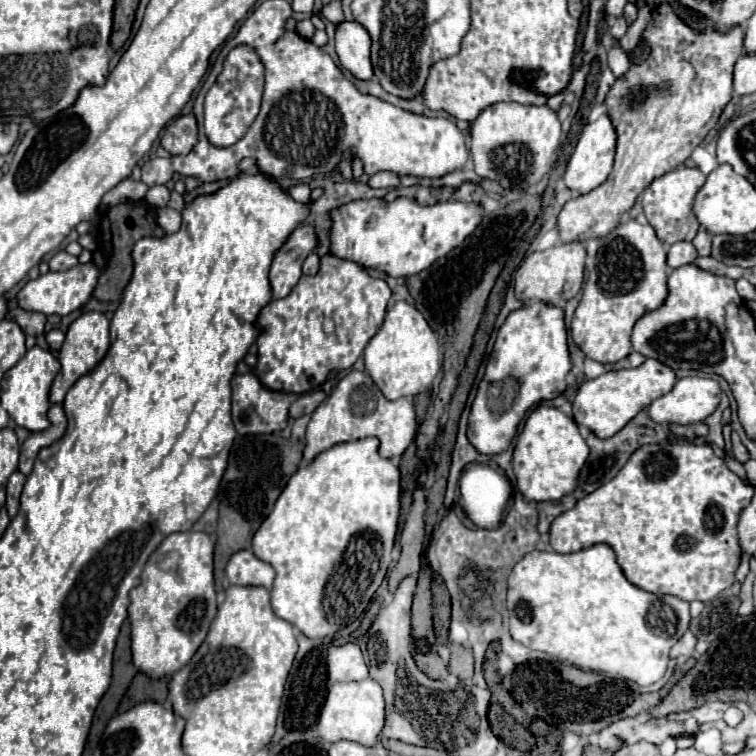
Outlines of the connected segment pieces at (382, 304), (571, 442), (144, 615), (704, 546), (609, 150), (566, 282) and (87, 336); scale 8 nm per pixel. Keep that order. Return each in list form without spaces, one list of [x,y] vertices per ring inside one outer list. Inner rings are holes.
[[[326,254],[320,258],[320,270],[314,276],[302,276],[298,280],[298,286],[280,300],[270,300],[256,318],[258,334],[258,364],[254,368],[256,376],[262,380],[262,384],[270,390],[278,392],[292,392],[292,394],[304,394],[308,390],[314,390],[324,384],[328,374],[332,370],[346,370],[352,368],[352,364],[362,356],[366,344],[370,338],[380,330],[386,306],[392,292],[384,280],[372,278],[364,266],[358,266],[356,262],[342,260],[334,254]],[[330,318],[334,322],[332,332],[324,332],[324,320]]]
[[[538,406],[524,424],[516,440],[512,468],[516,474],[516,488],[534,502],[560,500],[574,492],[578,474],[588,458],[588,444],[580,436],[576,422],[552,406]]]
[[[176,532],[170,534],[156,552],[150,554],[142,574],[140,584],[130,592],[128,618],[132,624],[132,660],[150,678],[162,678],[180,670],[196,654],[198,646],[204,642],[210,622],[216,616],[216,590],[212,574],[214,540],[206,532]]]
[[[686,442],[686,444],[664,444],[664,446],[662,444],[648,444],[648,446],[638,448],[630,456],[626,466],[616,474],[614,480],[606,482],[604,486],[600,486],[592,494],[588,494],[582,500],[578,500],[572,510],[560,514],[552,522],[552,526],[550,526],[550,546],[556,552],[560,552],[560,554],[568,554],[568,552],[578,552],[578,550],[590,548],[590,546],[594,546],[598,542],[610,544],[614,548],[614,552],[616,552],[616,558],[620,560],[620,566],[622,566],[626,578],[632,584],[636,584],[638,588],[654,592],[654,594],[672,594],[672,596],[678,596],[678,598],[682,598],[686,602],[692,602],[692,600],[708,602],[708,600],[714,600],[722,590],[730,588],[732,582],[734,582],[734,574],[736,574],[736,568],[740,564],[740,544],[738,544],[736,524],[738,524],[740,512],[750,504],[752,496],[754,496],[754,486],[746,486],[734,472],[730,472],[728,466],[724,464],[724,460],[718,458],[708,444],[692,444],[692,442]]]
[[[604,105],[592,107],[592,119],[588,120],[580,140],[570,156],[570,162],[566,166],[566,174],[564,174],[564,184],[574,192],[574,194],[588,194],[590,190],[598,188],[602,182],[606,182],[610,170],[612,170],[612,162],[614,162],[614,148],[616,148],[616,132],[614,126],[608,118]]]
[[[562,242],[548,250],[528,254],[520,268],[516,270],[516,298],[520,300],[538,298],[548,304],[560,304],[576,296],[584,282],[584,262],[586,248],[582,242]]]
[[[86,312],[86,314],[78,316],[78,318],[70,324],[70,328],[68,328],[68,332],[66,332],[66,340],[64,340],[64,344],[62,344],[62,348],[60,348],[58,360],[60,360],[60,364],[62,364],[62,370],[60,370],[60,374],[56,376],[54,384],[52,384],[50,402],[52,402],[52,404],[62,404],[62,400],[64,400],[68,388],[70,388],[78,378],[82,378],[82,376],[86,376],[88,372],[92,372],[92,370],[102,362],[102,358],[106,356],[108,348],[110,348],[110,332],[108,332],[108,320],[106,320],[106,316],[100,314],[100,312]]]

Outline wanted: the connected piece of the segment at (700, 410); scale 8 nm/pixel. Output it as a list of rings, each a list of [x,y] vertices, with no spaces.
[[[680,378],[674,388],[648,406],[654,422],[694,424],[708,418],[720,404],[720,386],[712,378]]]

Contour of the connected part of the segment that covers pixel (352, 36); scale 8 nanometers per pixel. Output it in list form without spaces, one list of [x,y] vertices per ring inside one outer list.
[[[340,22],[336,26],[336,52],[342,66],[356,78],[372,78],[370,34],[360,22]]]

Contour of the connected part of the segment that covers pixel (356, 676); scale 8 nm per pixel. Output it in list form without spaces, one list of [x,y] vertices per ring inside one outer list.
[[[358,644],[330,646],[326,664],[330,682],[352,682],[368,678],[368,666]]]

